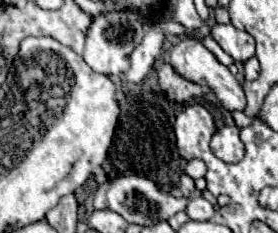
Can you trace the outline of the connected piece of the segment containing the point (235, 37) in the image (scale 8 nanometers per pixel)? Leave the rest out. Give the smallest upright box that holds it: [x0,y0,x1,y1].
[212,24,254,62]

